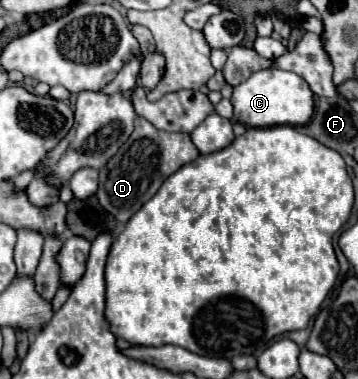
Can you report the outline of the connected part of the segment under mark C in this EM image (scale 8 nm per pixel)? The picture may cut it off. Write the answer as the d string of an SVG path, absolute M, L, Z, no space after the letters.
M271 68L271 70L259 70L251 74L249 80L241 82L231 96L231 104L235 110L235 118L243 122L245 126L253 128L267 128L275 124L289 124L289 126L305 126L309 118L313 116L315 104L313 104L313 92L309 84L287 70Z

